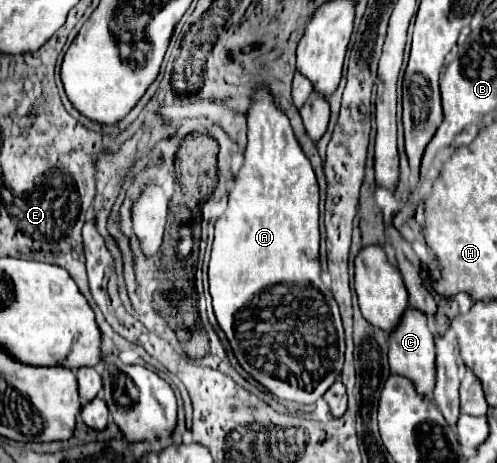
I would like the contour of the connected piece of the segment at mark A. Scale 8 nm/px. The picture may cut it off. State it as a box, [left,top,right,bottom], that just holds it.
[209,88,345,404]

